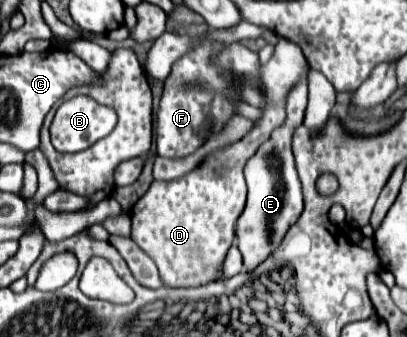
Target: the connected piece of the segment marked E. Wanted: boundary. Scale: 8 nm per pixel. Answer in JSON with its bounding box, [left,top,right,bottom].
[236,76,308,272]

